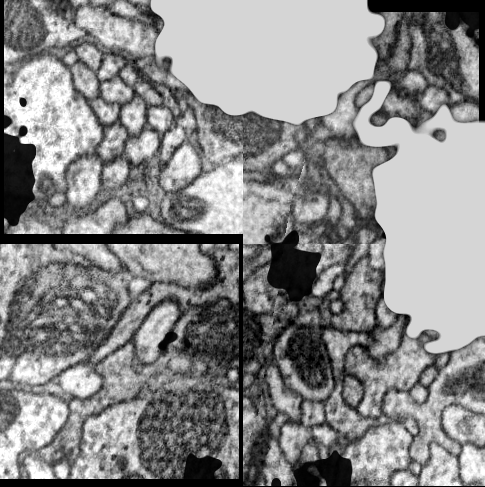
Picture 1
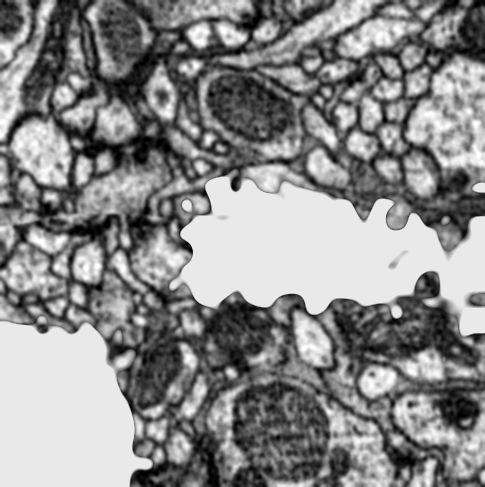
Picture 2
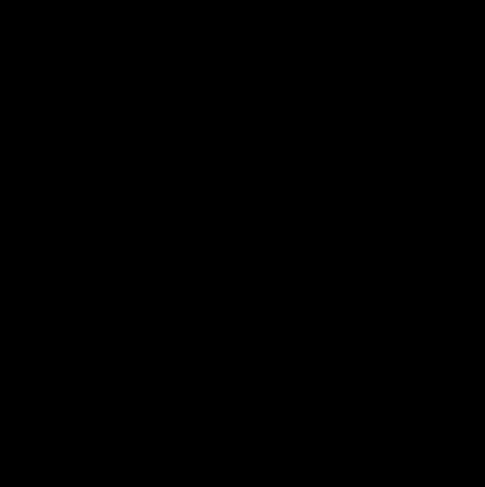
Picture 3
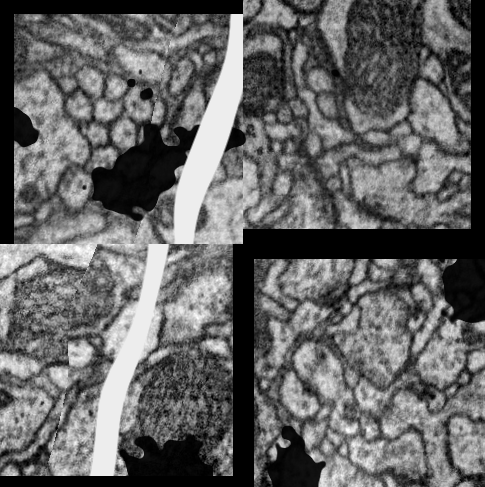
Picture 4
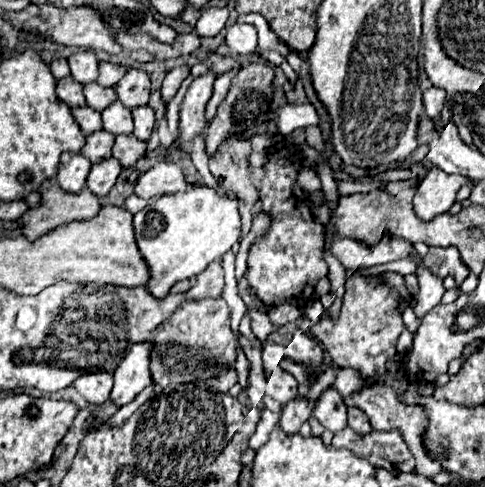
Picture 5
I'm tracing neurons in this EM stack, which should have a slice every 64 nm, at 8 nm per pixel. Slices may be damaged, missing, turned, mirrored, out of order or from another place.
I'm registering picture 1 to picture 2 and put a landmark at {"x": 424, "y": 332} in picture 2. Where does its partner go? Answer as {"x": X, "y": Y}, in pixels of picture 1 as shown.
{"x": 38, "y": 333}

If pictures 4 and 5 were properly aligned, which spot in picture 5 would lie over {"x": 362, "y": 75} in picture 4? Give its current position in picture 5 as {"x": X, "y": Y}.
{"x": 359, "y": 107}

